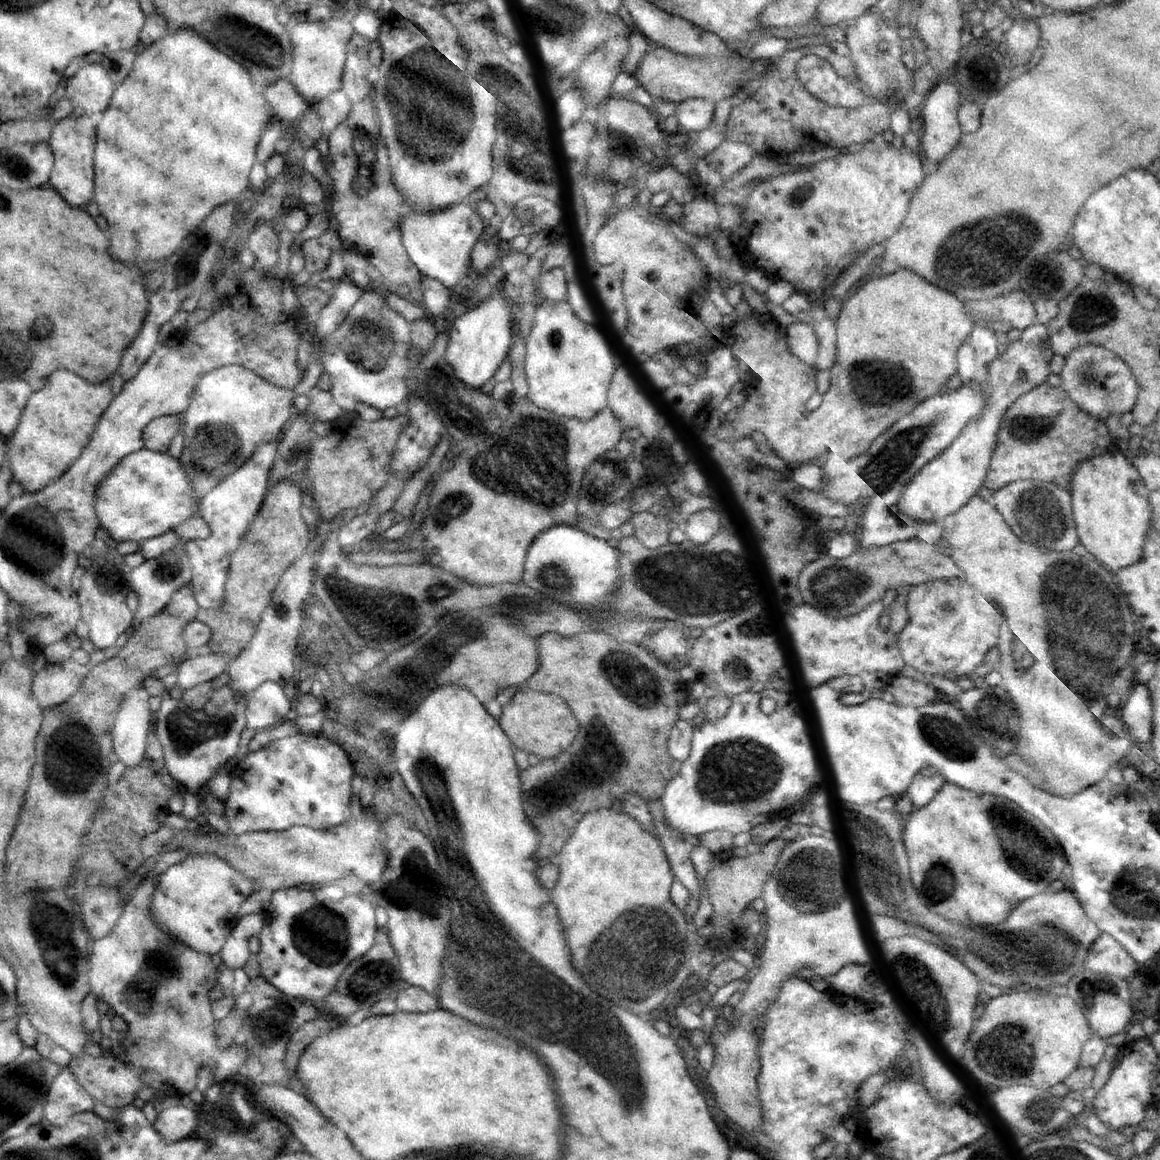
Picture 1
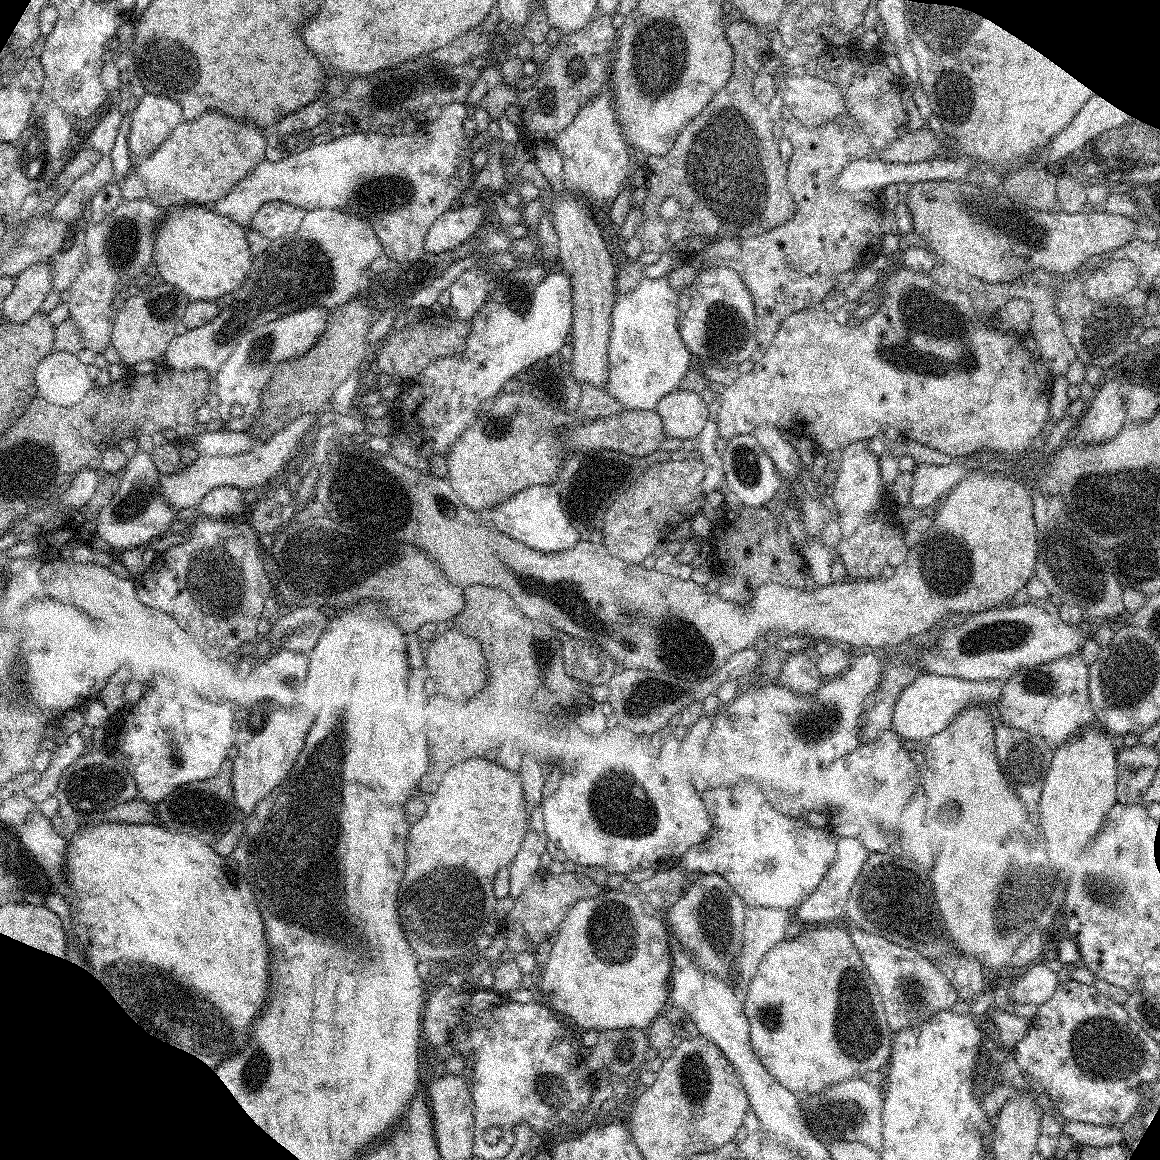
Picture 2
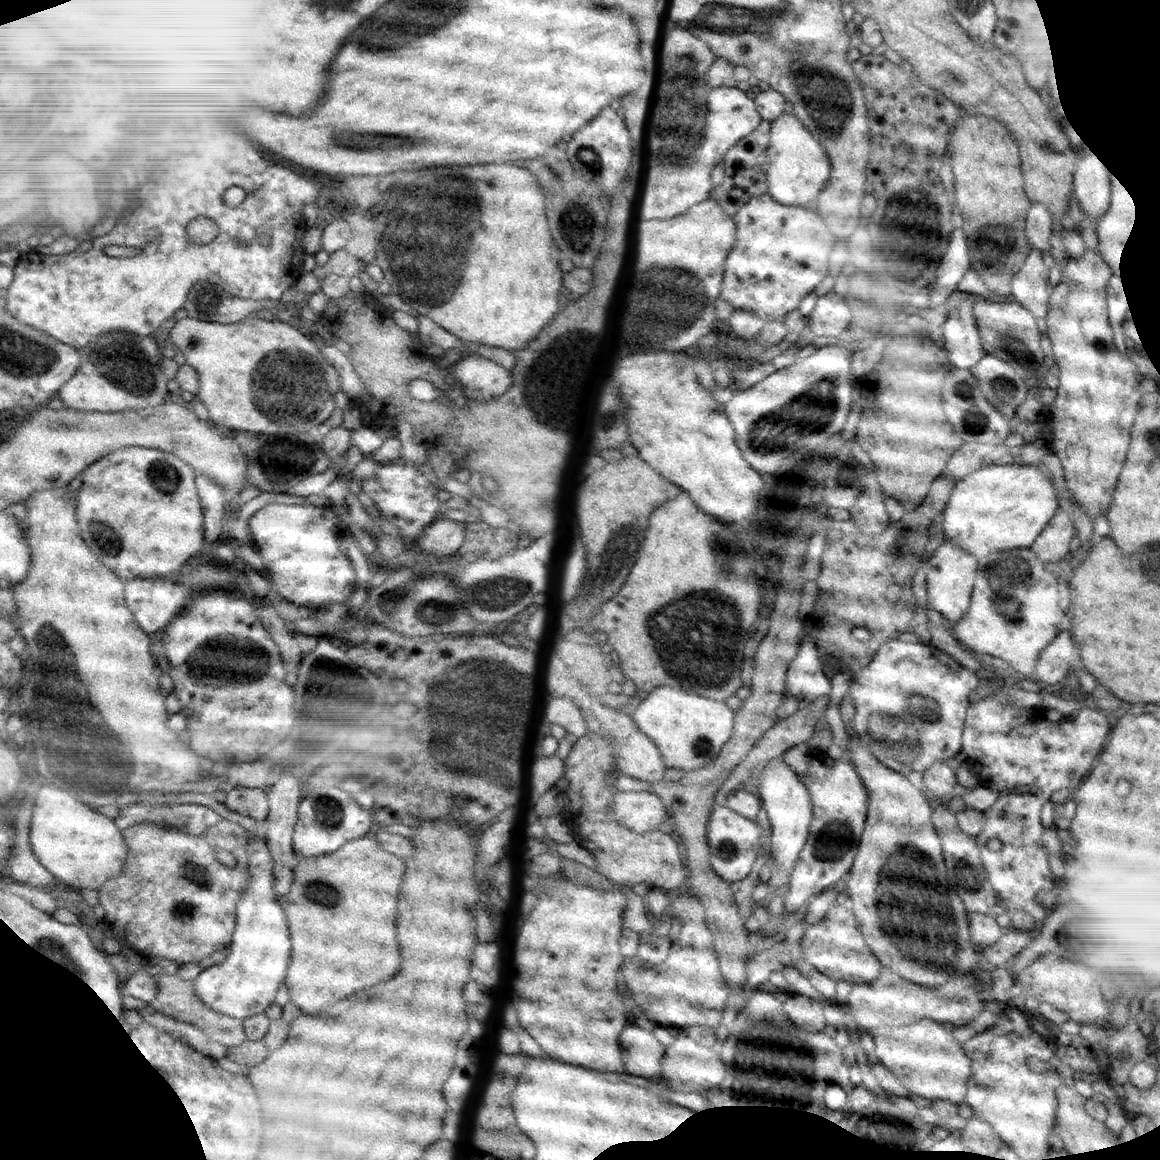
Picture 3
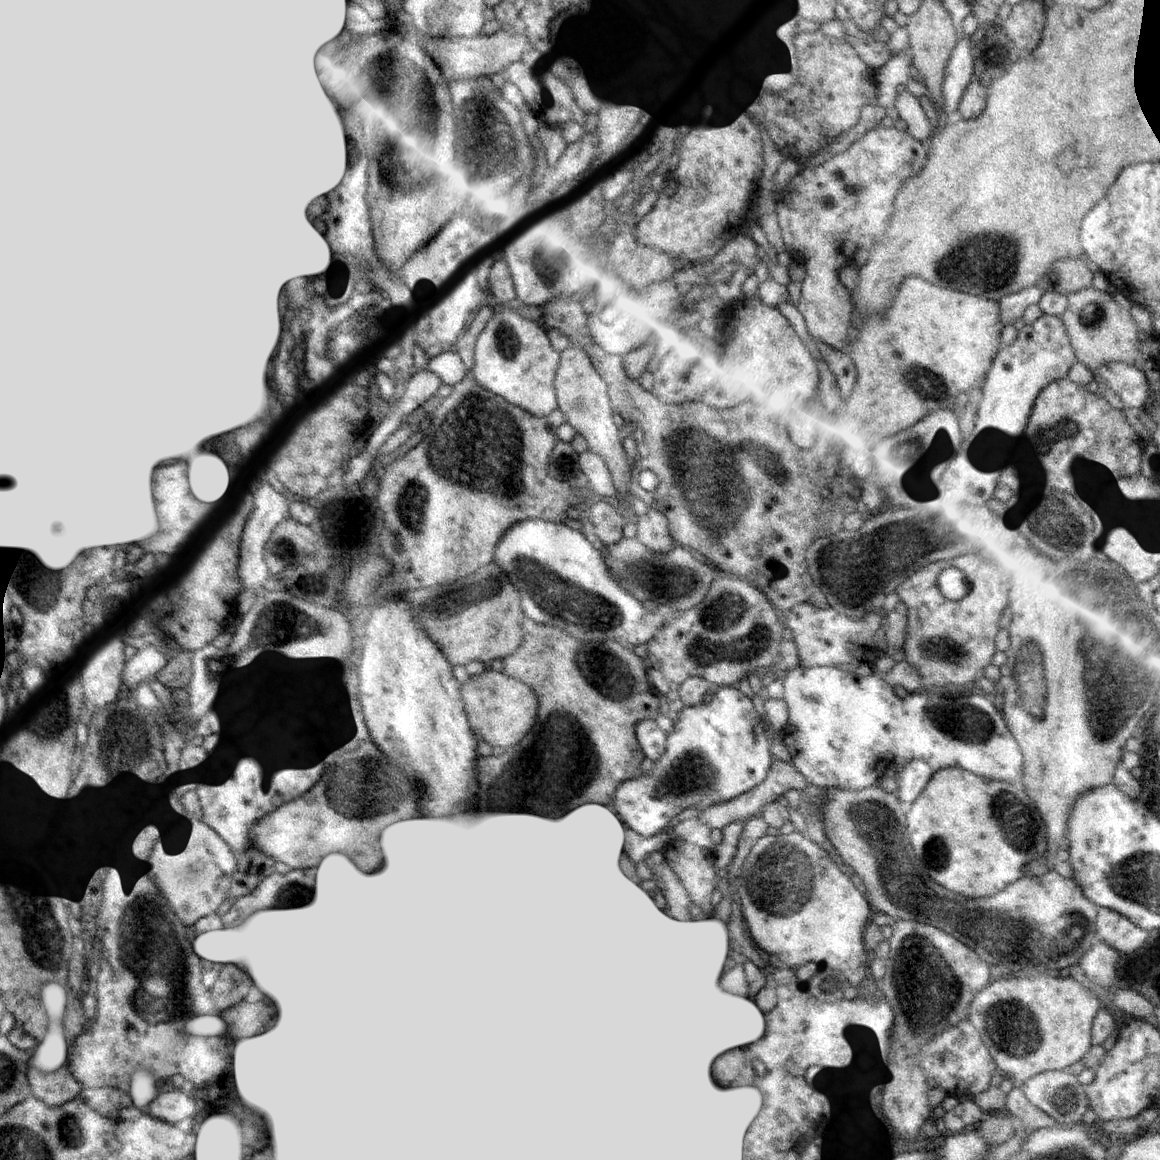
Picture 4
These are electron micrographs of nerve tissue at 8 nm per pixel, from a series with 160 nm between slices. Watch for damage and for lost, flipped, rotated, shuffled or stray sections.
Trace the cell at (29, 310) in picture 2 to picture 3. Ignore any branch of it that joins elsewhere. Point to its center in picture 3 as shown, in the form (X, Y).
(1089, 184)

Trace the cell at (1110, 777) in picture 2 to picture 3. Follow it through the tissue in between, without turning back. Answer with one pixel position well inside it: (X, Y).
(83, 848)

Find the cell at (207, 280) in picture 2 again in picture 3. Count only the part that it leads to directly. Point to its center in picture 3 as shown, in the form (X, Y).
(993, 508)

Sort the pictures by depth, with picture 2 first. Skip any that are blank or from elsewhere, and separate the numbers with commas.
2, 1, 4, 3

